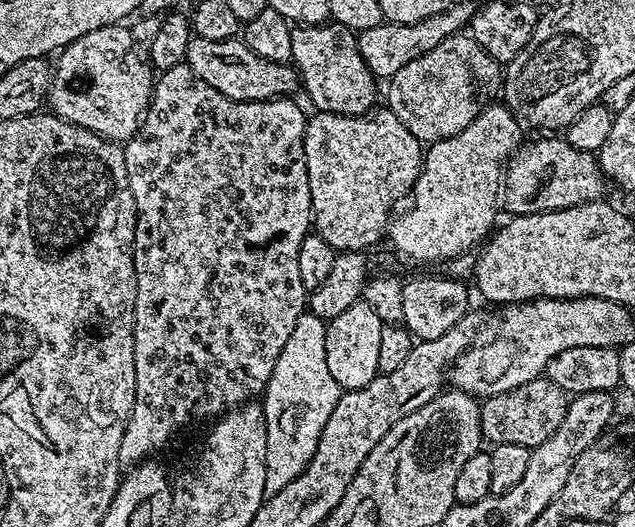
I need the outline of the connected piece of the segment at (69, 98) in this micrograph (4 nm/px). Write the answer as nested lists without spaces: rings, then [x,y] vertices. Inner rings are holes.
[[[125,23],[100,26],[76,38],[57,53],[56,59],[58,61],[53,61],[52,64],[50,85],[45,98],[45,103],[51,113],[138,112],[137,114],[145,114],[150,108],[150,99],[154,96],[156,69],[151,64],[147,49],[133,37],[132,28]]]

